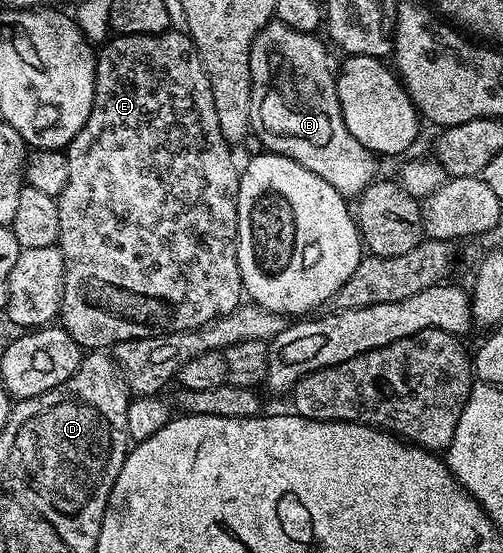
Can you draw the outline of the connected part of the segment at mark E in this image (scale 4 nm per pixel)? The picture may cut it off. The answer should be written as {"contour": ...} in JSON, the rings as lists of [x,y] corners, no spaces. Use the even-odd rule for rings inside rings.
{"contour":[[[167,30],[160,34],[152,34],[151,36],[123,36],[118,34],[113,38],[107,39],[97,53],[94,65],[94,101],[92,102],[92,110],[88,114],[84,126],[76,134],[76,138],[72,138],[72,142],[64,151],[66,161],[68,162],[68,182],[64,182],[64,190],[56,198],[58,209],[60,210],[60,234],[58,235],[56,246],[62,251],[62,257],[64,258],[64,286],[62,287],[60,324],[61,327],[66,329],[67,334],[78,343],[79,348],[83,350],[110,350],[113,349],[114,345],[125,340],[135,340],[145,336],[163,336],[169,332],[187,332],[193,328],[204,326],[216,318],[232,314],[232,310],[240,307],[244,300],[240,266],[238,265],[238,177],[240,168],[239,165],[234,165],[234,160],[230,157],[230,152],[232,152],[231,145],[227,144],[224,134],[220,134],[220,118],[216,118],[216,102],[212,102],[212,86],[208,82],[208,74],[204,70],[196,46],[186,32]]]}

